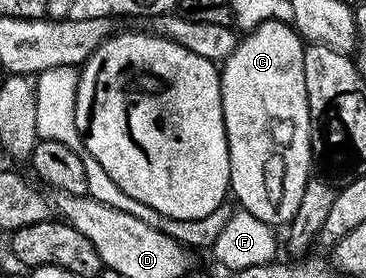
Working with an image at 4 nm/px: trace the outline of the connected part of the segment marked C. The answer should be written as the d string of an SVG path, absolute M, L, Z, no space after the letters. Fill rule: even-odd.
M272 20L252 27L246 38L227 55L220 67L221 103L225 135L229 145L229 189L237 197L240 209L258 217L274 228L289 224L302 202L304 186L311 177L309 165L314 165L309 143L309 105L307 88L303 84L303 52L306 43L287 22Z

